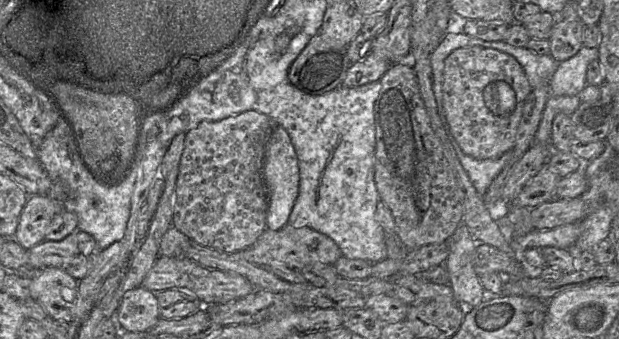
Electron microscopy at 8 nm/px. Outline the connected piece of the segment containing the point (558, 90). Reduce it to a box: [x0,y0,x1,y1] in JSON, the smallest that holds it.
[550,48,598,96]

